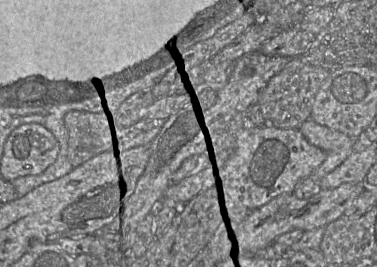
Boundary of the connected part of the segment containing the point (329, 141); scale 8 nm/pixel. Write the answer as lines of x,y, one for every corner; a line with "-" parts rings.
311,118
305,120
298,129
309,143
326,153
323,163
311,175
314,181
319,181
333,171
353,150
354,138
318,124

